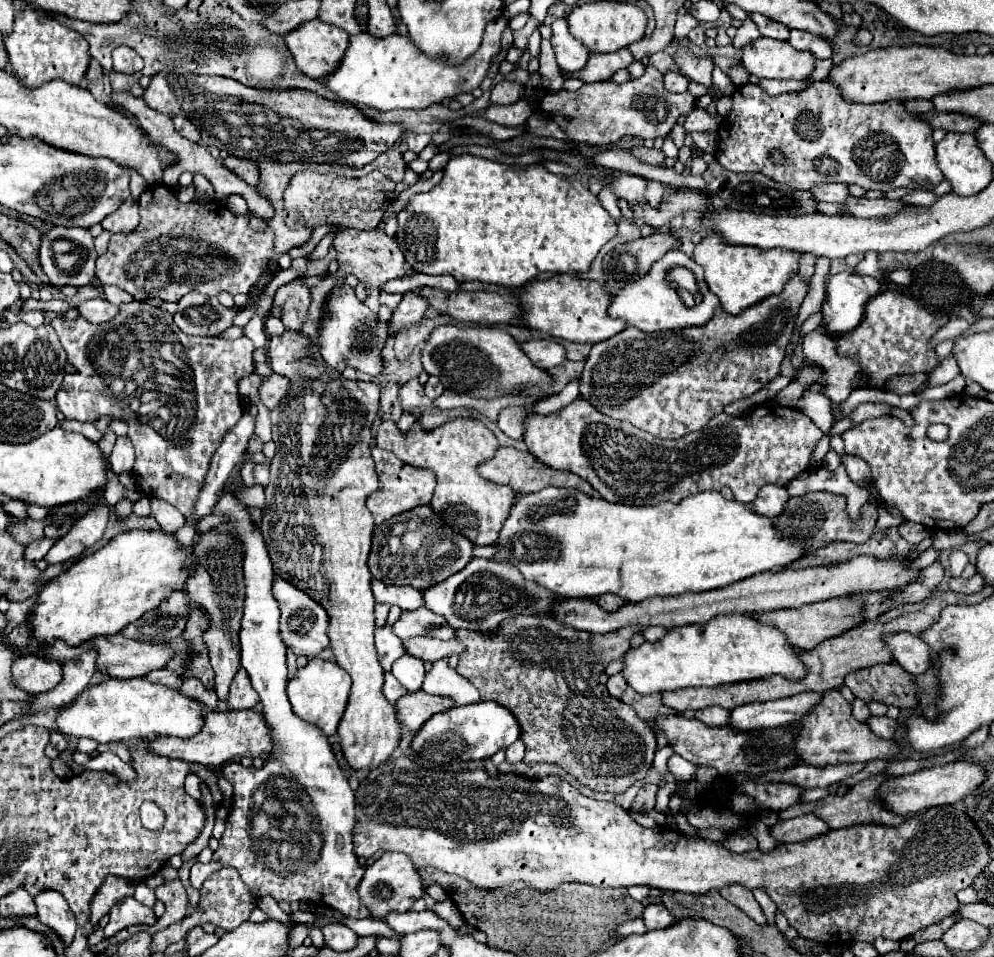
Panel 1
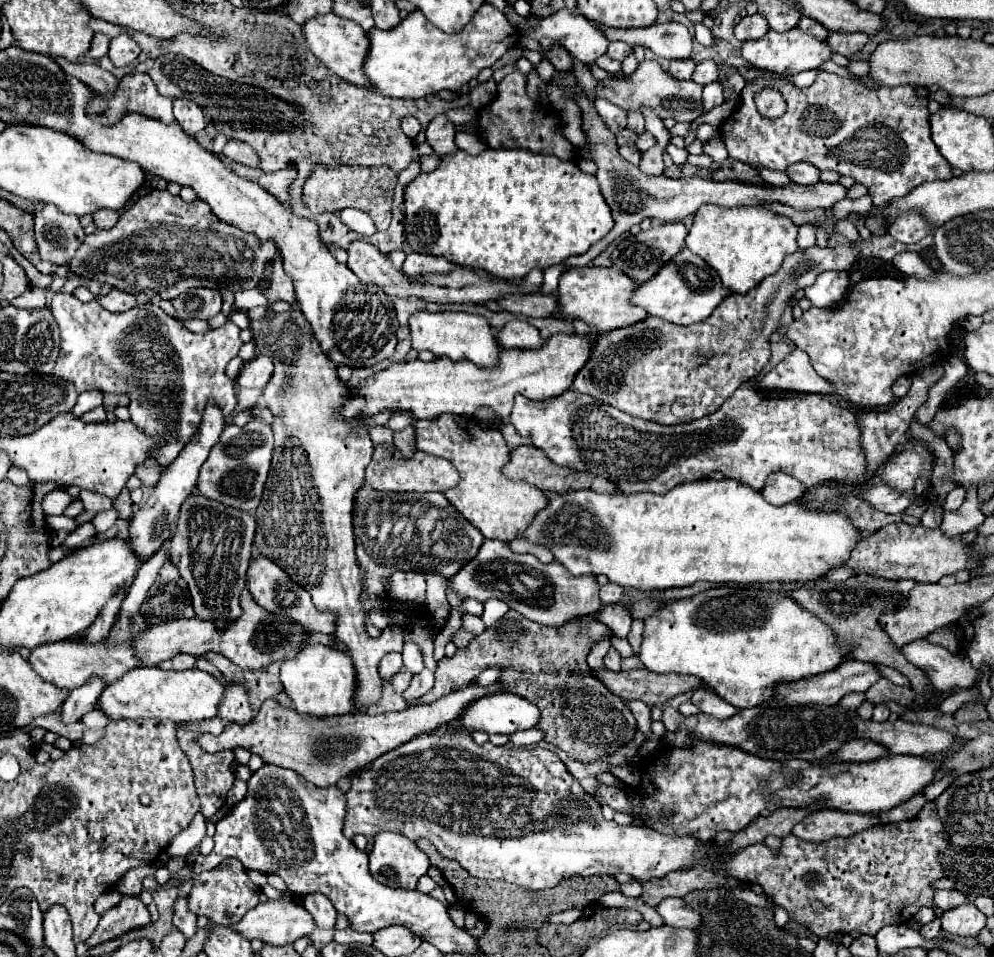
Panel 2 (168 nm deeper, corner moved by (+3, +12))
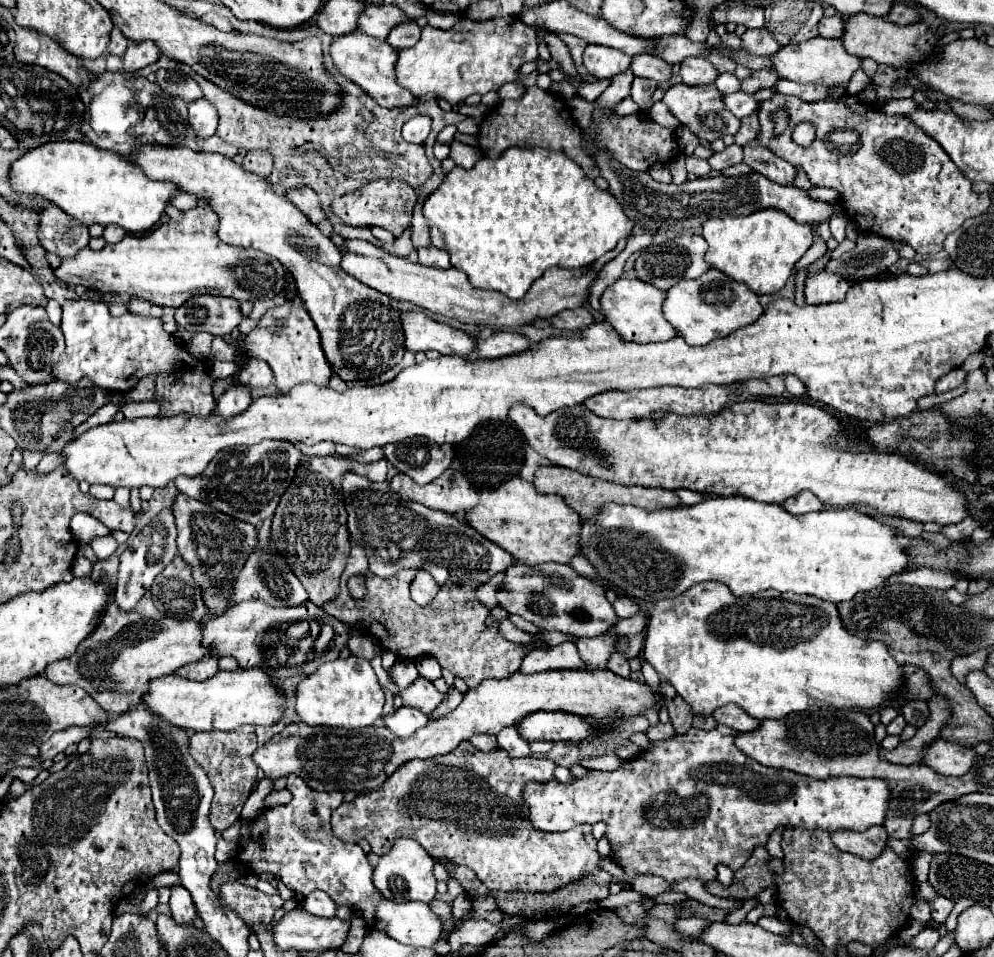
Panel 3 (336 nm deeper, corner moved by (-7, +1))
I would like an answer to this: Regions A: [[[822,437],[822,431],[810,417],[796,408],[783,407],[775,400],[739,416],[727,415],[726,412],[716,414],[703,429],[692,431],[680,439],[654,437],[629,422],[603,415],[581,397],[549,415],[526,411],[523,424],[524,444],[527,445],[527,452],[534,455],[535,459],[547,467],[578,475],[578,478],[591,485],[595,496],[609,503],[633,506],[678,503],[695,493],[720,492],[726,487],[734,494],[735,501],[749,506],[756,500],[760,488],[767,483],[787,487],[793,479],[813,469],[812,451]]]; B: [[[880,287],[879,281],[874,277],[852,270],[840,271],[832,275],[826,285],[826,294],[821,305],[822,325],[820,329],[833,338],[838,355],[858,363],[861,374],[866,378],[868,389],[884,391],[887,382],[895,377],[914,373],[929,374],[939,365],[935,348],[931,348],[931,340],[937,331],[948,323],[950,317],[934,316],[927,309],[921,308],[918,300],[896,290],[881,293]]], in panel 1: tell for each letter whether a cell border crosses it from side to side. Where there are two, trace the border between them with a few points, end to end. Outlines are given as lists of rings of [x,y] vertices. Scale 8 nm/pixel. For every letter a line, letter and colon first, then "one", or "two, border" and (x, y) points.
A: one
B: two, border (879, 291), (865, 304), (862, 318), (852, 330), (832, 337)

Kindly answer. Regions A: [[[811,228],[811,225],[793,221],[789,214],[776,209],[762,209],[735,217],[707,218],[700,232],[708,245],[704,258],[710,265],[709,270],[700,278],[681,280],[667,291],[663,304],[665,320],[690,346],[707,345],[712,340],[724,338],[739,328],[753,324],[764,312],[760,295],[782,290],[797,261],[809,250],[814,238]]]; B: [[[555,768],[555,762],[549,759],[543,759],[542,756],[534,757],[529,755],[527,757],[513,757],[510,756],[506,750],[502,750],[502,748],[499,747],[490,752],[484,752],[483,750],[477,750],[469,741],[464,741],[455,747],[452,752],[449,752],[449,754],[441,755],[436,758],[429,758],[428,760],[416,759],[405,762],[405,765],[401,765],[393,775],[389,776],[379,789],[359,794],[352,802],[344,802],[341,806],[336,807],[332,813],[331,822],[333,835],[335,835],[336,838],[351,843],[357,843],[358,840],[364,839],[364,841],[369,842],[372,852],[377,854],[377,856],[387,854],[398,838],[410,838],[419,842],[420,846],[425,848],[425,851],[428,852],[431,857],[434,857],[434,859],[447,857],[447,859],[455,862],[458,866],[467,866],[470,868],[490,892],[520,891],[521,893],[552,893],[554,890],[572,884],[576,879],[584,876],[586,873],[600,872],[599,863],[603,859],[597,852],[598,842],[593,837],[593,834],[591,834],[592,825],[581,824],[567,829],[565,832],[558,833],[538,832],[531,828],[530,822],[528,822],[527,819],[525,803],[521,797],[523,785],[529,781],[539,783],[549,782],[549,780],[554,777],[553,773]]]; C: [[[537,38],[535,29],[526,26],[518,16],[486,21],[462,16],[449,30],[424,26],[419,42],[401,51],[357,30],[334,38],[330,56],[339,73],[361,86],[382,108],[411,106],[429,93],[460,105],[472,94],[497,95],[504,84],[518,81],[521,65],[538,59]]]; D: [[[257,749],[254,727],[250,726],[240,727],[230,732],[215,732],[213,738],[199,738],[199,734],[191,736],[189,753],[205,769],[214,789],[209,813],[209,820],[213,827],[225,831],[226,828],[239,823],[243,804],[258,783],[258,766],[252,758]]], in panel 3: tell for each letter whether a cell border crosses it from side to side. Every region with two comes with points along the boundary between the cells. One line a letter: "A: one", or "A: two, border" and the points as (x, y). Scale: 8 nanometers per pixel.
A: two, border (710, 267), (716, 267), (737, 282), (745, 283), (759, 295)
B: one
C: two, border (398, 51), (395, 65), (396, 80), (402, 87), (414, 93), (419, 99)
D: one

